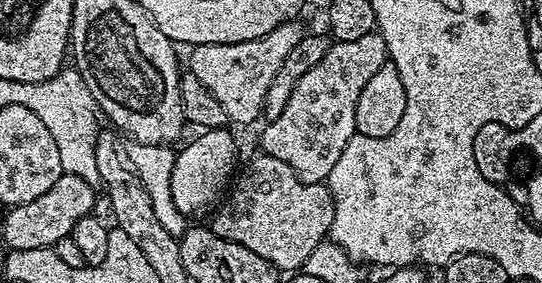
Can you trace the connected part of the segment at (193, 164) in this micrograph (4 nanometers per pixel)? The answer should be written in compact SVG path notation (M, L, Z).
M220 127L203 130L187 147L181 147L177 148L172 165L172 201L187 221L198 221L194 219L209 216L227 194L239 166L238 143L230 129Z

